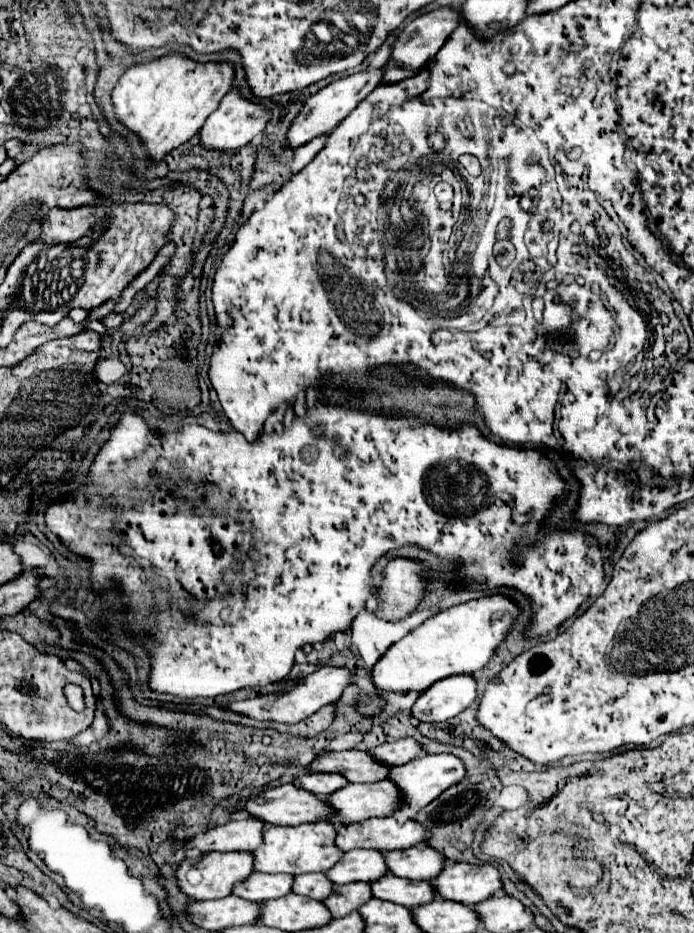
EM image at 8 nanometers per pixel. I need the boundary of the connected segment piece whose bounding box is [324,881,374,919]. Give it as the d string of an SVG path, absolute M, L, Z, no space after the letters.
M348 883L348 885L338 885L336 893L332 897L328 897L328 901L324 901L328 905L328 909L332 911L332 915L338 917L346 917L348 913L360 909L366 901L370 901L372 895L372 883Z

